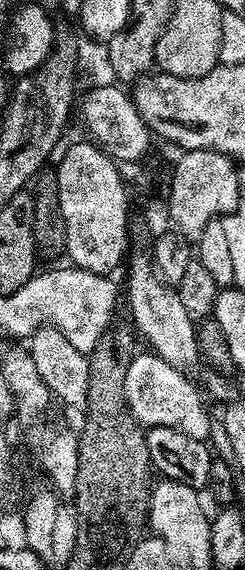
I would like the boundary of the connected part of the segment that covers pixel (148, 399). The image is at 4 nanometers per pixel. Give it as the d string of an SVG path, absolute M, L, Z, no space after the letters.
M142 353L136 354L125 375L123 402L132 417L144 429L148 427L168 427L181 429L189 437L206 440L211 434L213 420L203 404L204 396L189 383L184 372L178 367L162 363L158 358L146 359Z

